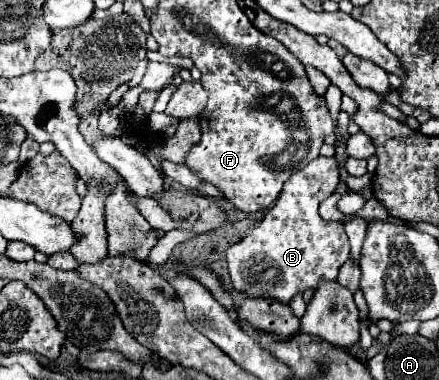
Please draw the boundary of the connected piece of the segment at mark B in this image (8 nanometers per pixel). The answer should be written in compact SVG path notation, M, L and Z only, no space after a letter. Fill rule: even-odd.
M318 156L306 168L298 170L284 184L278 202L268 210L264 220L250 236L228 248L228 270L238 290L248 296L270 296L288 304L294 294L316 288L320 278L334 280L340 266L348 260L350 244L344 226L326 222L318 214L318 206L338 186L340 172L336 158Z

